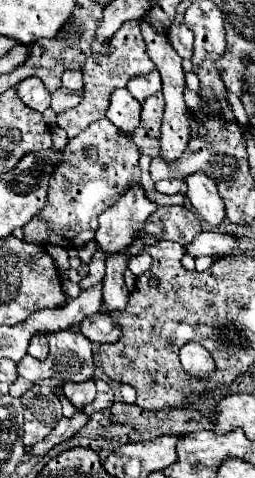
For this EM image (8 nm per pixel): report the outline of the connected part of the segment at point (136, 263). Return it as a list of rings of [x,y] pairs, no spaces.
[[[141,252],[141,254],[129,258],[129,270],[131,270],[135,276],[141,276],[141,274],[145,274],[145,272],[151,268],[151,262],[153,262],[151,256],[145,254],[145,252]]]

